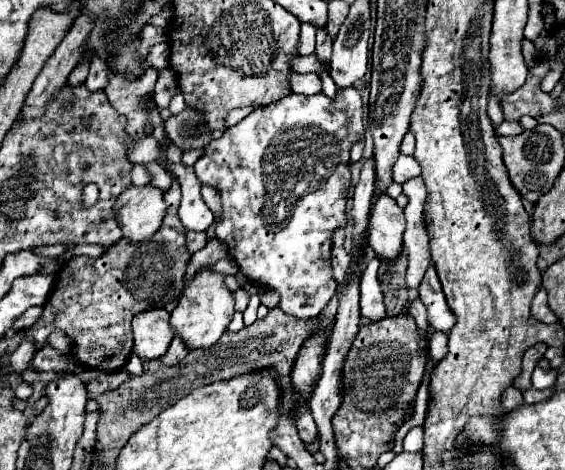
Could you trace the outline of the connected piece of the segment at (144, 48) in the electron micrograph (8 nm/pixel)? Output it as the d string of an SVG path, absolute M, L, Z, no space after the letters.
M145 25L139 33L139 57L143 57L143 61L147 59L149 47L157 45L157 43L165 43L167 41L167 31L161 27L153 27L153 25Z

